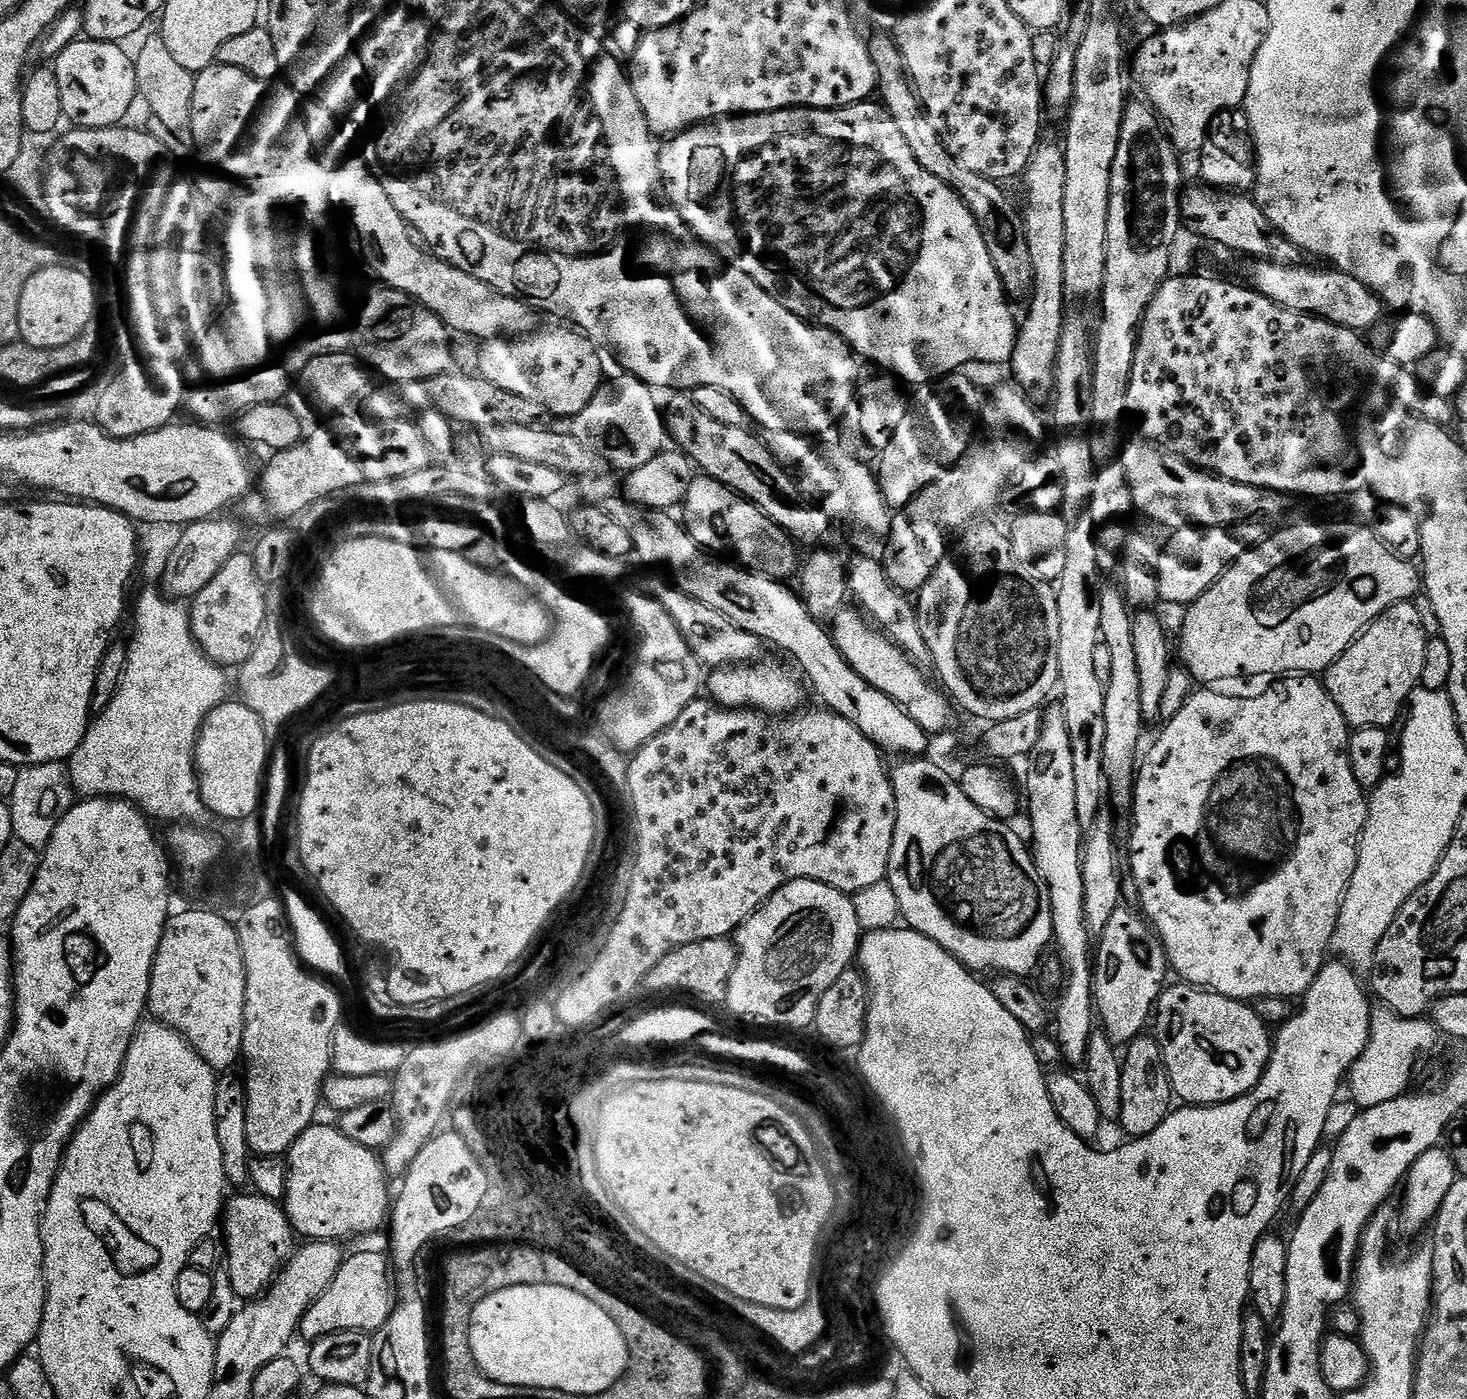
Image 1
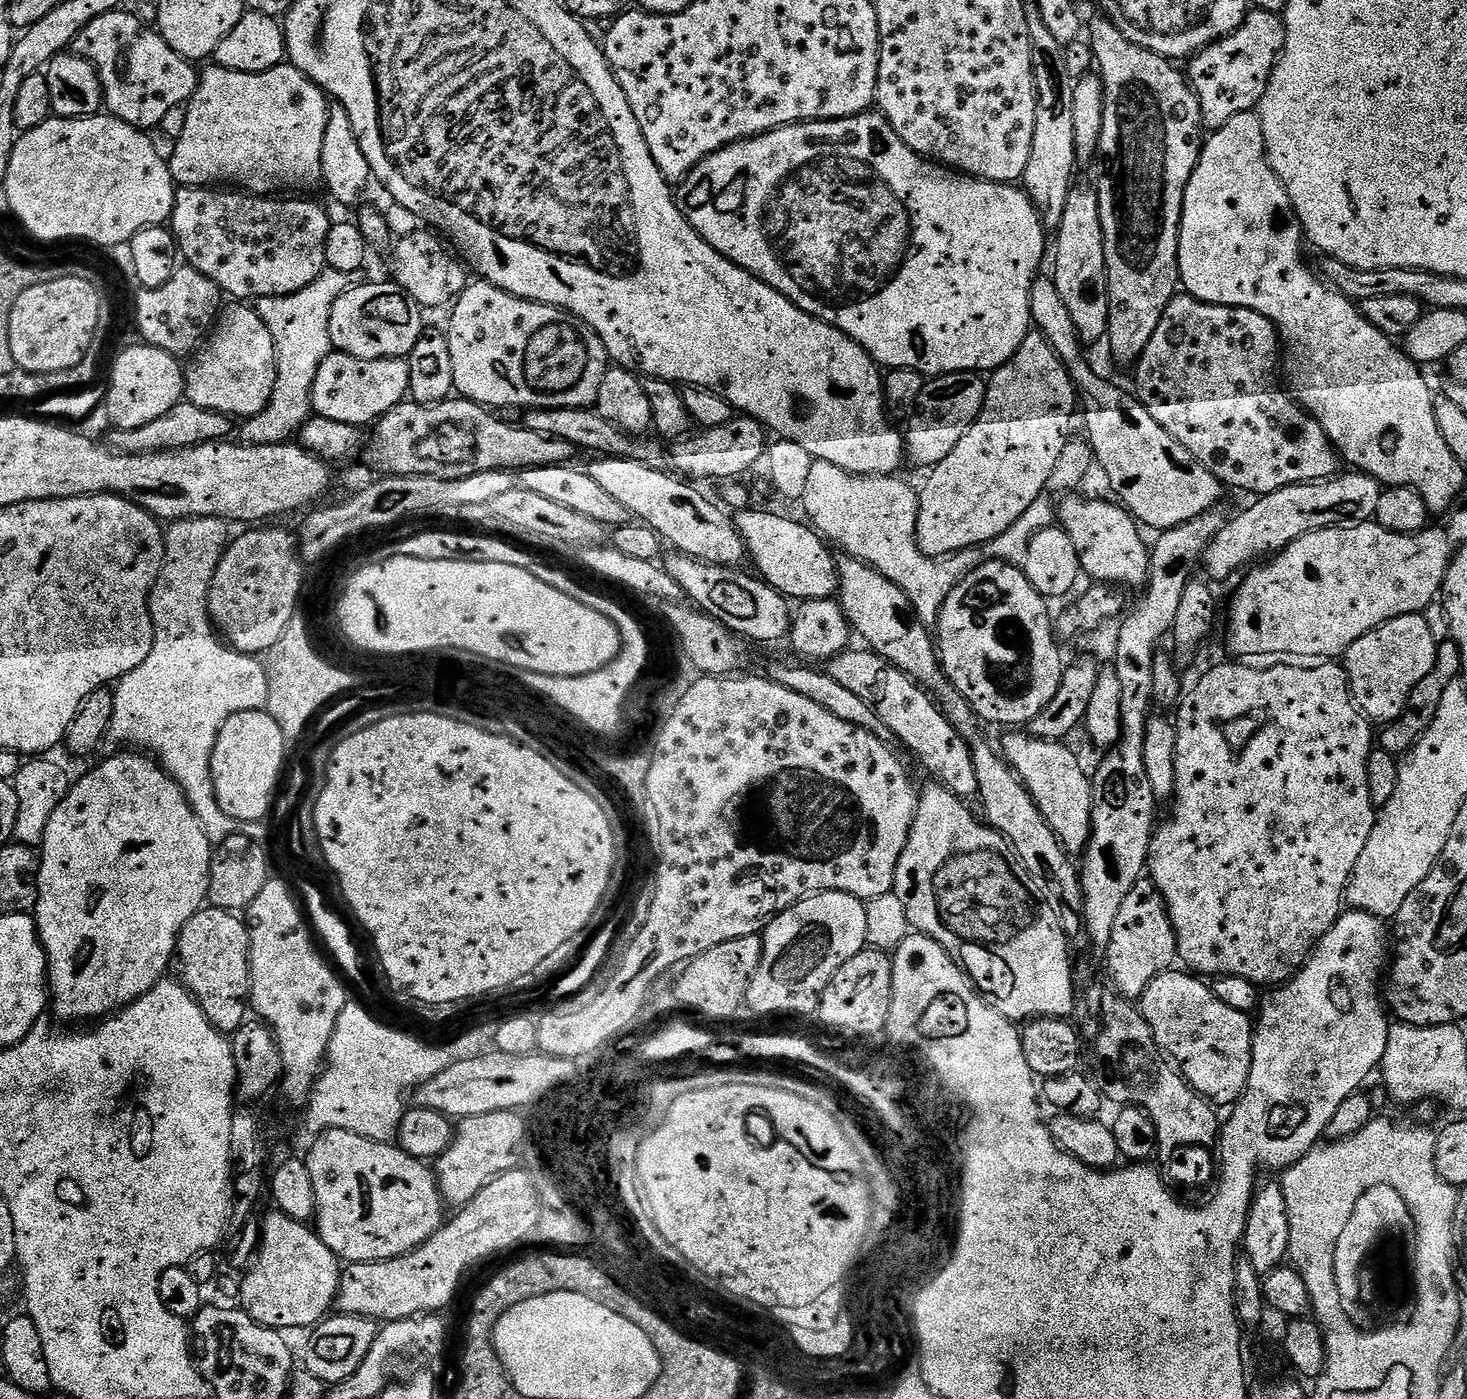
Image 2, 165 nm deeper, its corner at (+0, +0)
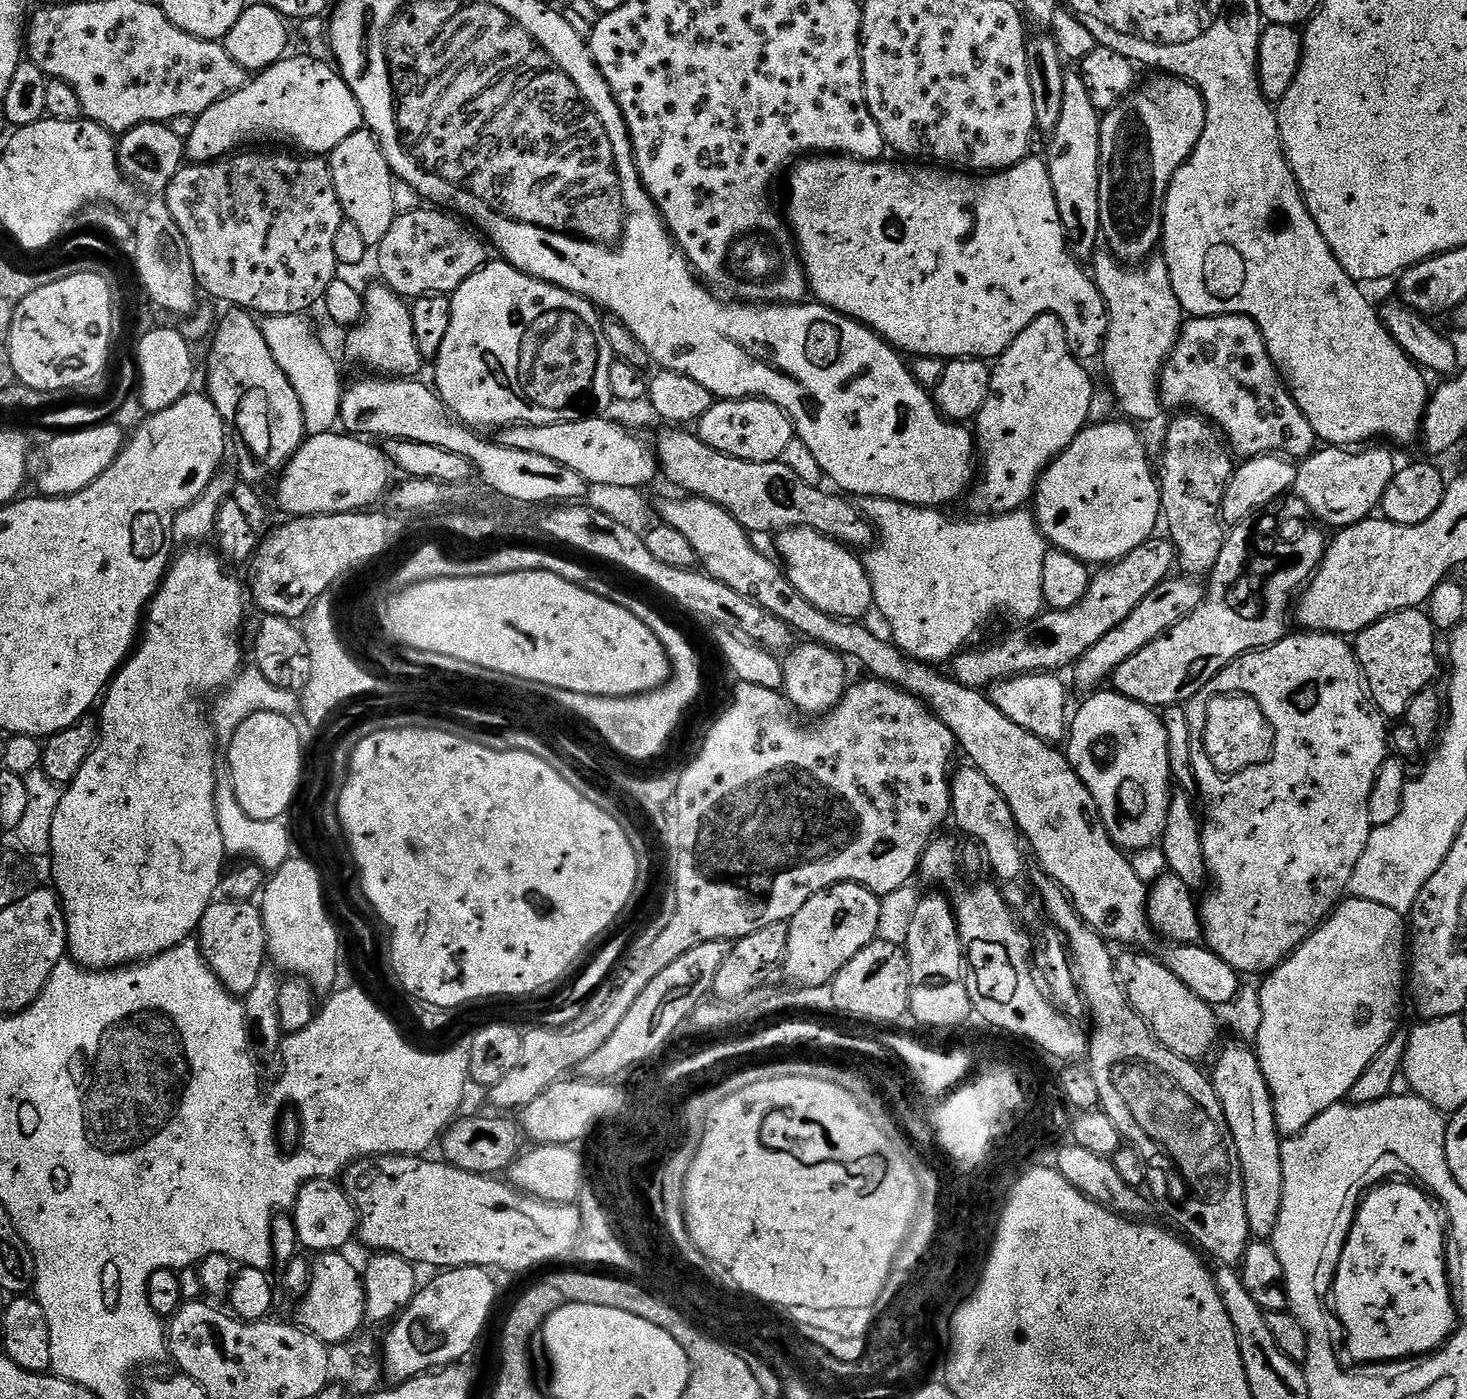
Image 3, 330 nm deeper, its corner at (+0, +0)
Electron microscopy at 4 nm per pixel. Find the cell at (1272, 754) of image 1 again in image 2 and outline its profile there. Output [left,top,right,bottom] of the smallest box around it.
[1147,662,1377,986]

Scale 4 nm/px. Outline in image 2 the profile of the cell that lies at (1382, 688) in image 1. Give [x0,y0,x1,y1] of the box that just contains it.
[1342,612,1438,726]

